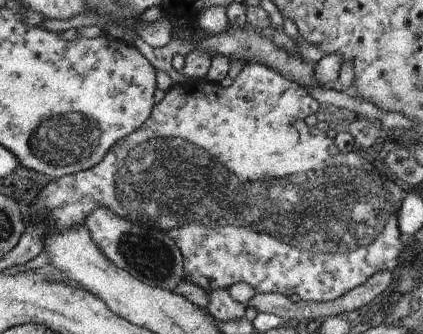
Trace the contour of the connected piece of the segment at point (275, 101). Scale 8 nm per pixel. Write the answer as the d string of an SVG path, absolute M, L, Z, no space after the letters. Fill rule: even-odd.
M251 63L244 65L237 77L233 79L227 88L207 79L188 80L184 83L175 83L166 92L160 103L153 104L151 113L143 121L141 127L133 133L118 139L111 149L103 155L101 163L93 165L90 169L77 171L69 175L63 175L57 179L51 179L37 197L33 197L26 205L31 215L37 215L37 221L47 219L57 229L71 229L75 225L85 225L85 217L105 207L117 217L133 223L133 225L155 228L162 231L175 242L182 257L182 270L185 282L191 282L205 291L213 289L225 289L233 283L243 281L249 284L257 294L278 293L289 297L297 295L303 301L325 302L339 298L356 286L364 283L367 278L378 271L392 272L398 264L399 253L404 249L403 236L397 227L397 211L401 205L404 191L399 189L380 165L367 163L362 157L353 151L341 153L324 131L315 126L305 124L305 117L315 113L316 100L307 94L304 89L297 87L295 83L283 79L275 71Z

